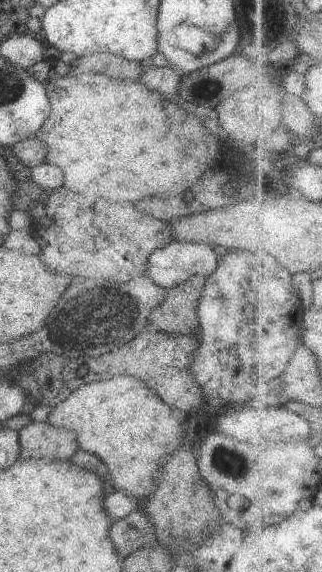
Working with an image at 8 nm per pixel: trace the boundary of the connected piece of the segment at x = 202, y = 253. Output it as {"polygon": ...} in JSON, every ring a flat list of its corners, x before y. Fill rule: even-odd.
{"polygon":[[171,242,166,247,155,249,147,257,145,275,161,288,174,287,191,275,209,276,215,271,219,259,203,243]]}

